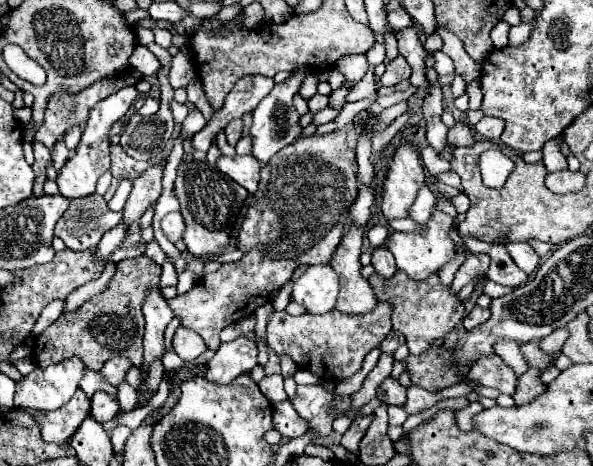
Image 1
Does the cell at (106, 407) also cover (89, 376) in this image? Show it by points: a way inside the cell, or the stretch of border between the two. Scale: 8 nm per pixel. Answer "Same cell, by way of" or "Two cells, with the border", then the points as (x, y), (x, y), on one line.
Two cells, with the border (91, 398), (94, 396), (94, 393), (96, 393), (96, 391), (107, 391), (109, 394), (116, 396)

